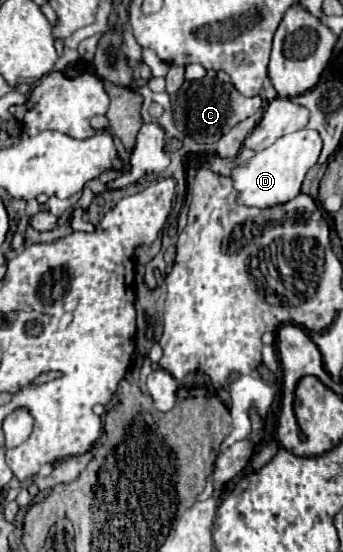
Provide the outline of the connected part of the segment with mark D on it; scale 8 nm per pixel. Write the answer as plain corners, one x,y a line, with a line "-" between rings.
301,129
291,135
277,139
271,147
255,153
245,165
237,165
231,171
233,187
237,189
237,203
245,207
259,207
269,209
283,205
299,195
301,183
309,167
313,167
321,153
321,137
317,131

